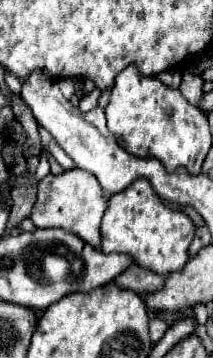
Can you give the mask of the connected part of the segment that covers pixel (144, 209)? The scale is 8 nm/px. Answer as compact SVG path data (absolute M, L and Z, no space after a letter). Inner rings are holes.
M137 178L137 182L133 182L121 194L113 194L101 222L101 250L105 254L127 254L135 264L145 266L147 270L153 270L161 276L183 270L185 262L189 260L189 244L193 236L193 222L183 212L163 206L147 178Z

